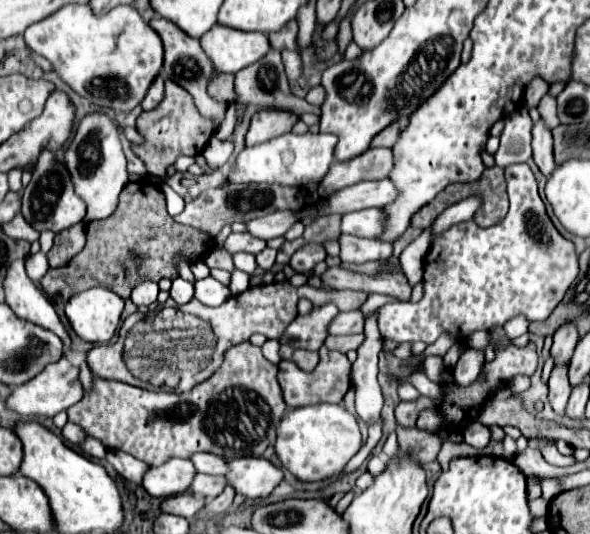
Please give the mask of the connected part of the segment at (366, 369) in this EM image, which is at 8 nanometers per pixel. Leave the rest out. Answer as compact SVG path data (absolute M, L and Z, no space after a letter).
M370 315L364 325L364 343L358 349L358 359L352 365L352 385L356 389L356 413L368 425L380 421L382 409L382 389L376 379L378 375L378 353L382 351L382 337L378 333L376 315Z

